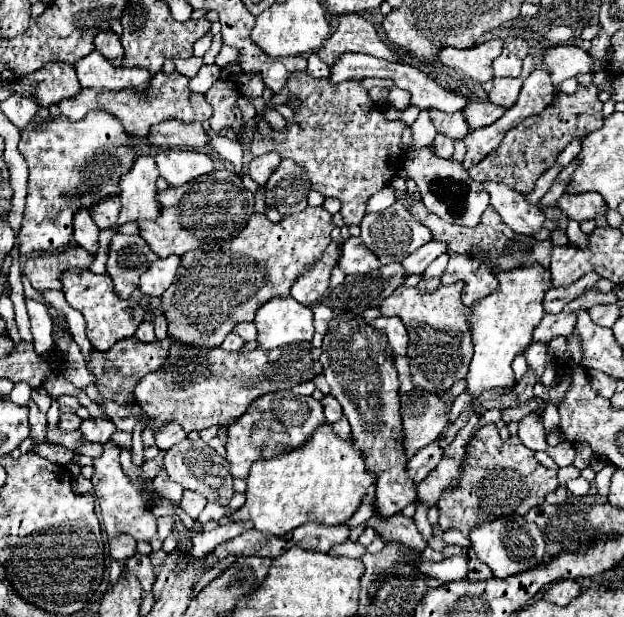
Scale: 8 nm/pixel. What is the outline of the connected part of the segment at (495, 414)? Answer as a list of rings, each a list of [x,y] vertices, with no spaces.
[[[492,409],[490,411],[485,412],[479,423],[477,424],[475,430],[473,431],[473,435],[479,430],[483,425],[488,424],[488,423],[496,423],[500,421],[502,418],[502,412],[499,409]]]

